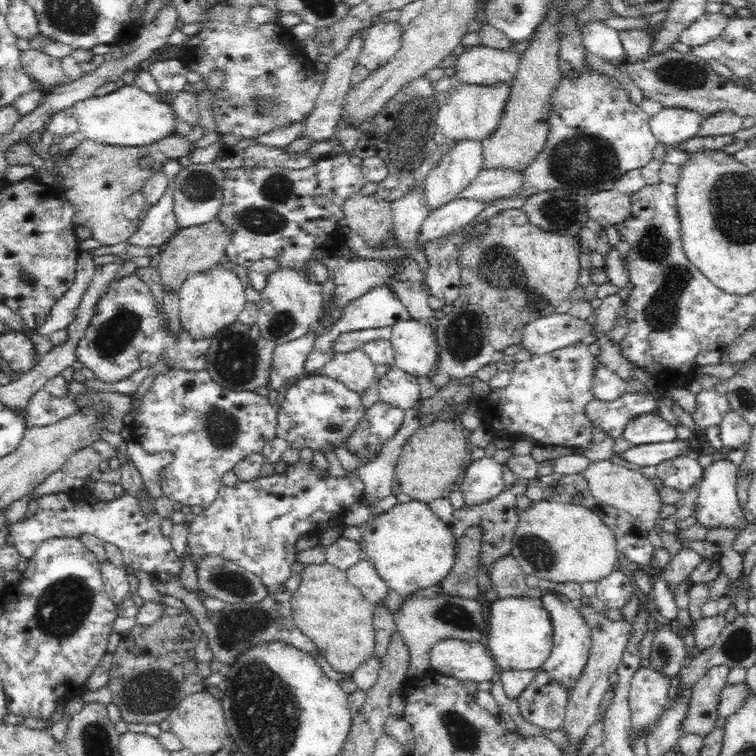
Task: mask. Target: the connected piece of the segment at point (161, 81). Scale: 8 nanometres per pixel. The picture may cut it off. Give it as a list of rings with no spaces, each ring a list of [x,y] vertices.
[[[158,58],[150,65],[148,72],[154,77],[160,90],[172,95],[183,90],[185,84],[196,83],[202,79],[198,72],[188,70],[182,60],[176,58]]]

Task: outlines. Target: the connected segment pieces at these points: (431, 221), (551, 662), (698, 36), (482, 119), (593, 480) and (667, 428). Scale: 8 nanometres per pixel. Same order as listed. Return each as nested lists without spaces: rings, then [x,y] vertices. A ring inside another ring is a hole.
[[[462,198],[462,200],[455,199],[445,206],[436,208],[426,218],[416,243],[434,242],[442,236],[461,231],[484,210],[486,204],[486,202]]]
[[[548,591],[542,594],[540,599],[542,599],[544,609],[548,611],[548,615],[552,619],[552,627],[554,627],[553,647],[549,657],[545,660],[543,672],[548,673],[550,679],[556,681],[560,687],[569,689],[571,694],[587,666],[592,646],[592,628],[582,618],[577,603],[570,601],[568,597],[555,591]]]
[[[722,12],[704,13],[680,33],[678,40],[692,48],[702,46],[718,38],[730,20]]]
[[[456,75],[441,77],[434,84],[434,92],[438,112],[436,114],[436,129],[440,130],[448,141],[477,140],[491,136],[498,128],[508,97],[510,84],[494,84],[494,86],[476,86],[464,84]]]
[[[608,459],[590,462],[590,466],[584,470],[582,476],[597,501],[610,505],[635,519],[641,519],[647,529],[653,528],[656,520],[660,520],[658,514],[663,505],[660,493],[642,472],[612,463]]]
[[[656,413],[641,414],[624,428],[623,436],[632,446],[676,440],[676,427]]]

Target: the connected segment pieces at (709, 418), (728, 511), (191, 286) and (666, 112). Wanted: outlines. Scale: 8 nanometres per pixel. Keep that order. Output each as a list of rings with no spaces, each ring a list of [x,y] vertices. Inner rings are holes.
[[[702,389],[695,395],[696,410],[692,418],[702,429],[718,426],[726,412],[731,409],[727,396],[716,390]]]
[[[727,458],[712,461],[703,472],[699,482],[699,494],[695,501],[695,517],[706,530],[712,528],[738,528],[743,531],[747,526],[744,511],[740,507],[740,495],[737,492],[738,467]]]
[[[218,265],[207,272],[188,276],[179,288],[179,317],[182,329],[190,333],[192,339],[212,339],[224,328],[235,324],[244,305],[245,287],[240,278],[230,270]]]
[[[663,107],[658,114],[649,117],[652,134],[663,145],[677,145],[695,137],[705,118],[688,108]]]

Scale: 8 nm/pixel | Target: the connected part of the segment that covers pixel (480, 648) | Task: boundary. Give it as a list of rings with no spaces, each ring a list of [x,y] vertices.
[[[455,638],[439,640],[431,648],[431,669],[458,681],[492,681],[497,667],[488,649],[480,642]]]

